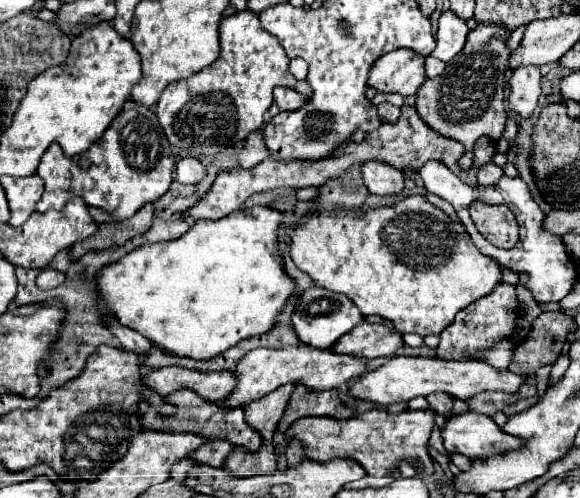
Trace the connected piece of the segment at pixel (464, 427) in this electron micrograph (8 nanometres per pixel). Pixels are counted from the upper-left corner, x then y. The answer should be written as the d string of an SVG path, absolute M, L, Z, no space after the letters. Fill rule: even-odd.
M473 411L449 417L441 429L441 439L449 455L461 453L469 459L485 459L523 445L521 439L503 433L491 417Z

